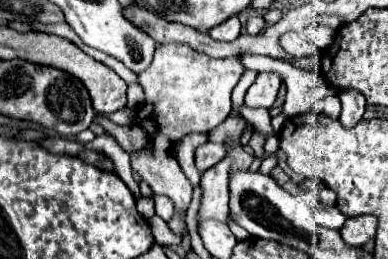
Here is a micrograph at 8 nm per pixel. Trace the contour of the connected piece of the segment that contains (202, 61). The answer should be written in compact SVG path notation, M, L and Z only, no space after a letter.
M166 43L158 45L154 53L154 61L142 73L138 73L138 83L144 89L144 105L136 111L134 123L146 131L146 145L138 153L130 155L132 169L140 175L142 181L150 185L154 195L166 195L174 201L176 215L168 223L170 229L182 235L182 219L180 213L188 209L192 199L192 185L182 173L178 161L174 159L172 145L188 133L210 133L216 125L220 125L232 107L232 91L244 73L244 67L238 57L212 59L186 47L182 43Z

